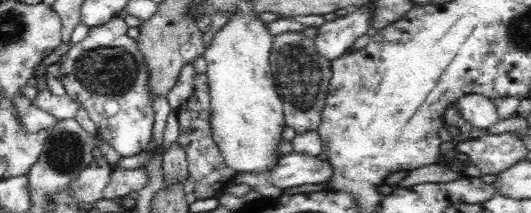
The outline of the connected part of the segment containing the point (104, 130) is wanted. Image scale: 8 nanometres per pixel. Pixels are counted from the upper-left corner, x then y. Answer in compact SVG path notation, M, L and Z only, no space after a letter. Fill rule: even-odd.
M115 16L101 26L89 28L88 35L73 46L59 60L61 64L60 81L67 95L78 102L89 113L90 120L95 124L99 138L117 151L122 157L135 156L145 149L152 141L154 111L151 93L149 93L149 69L145 59L139 54L137 41L127 35L129 26L123 17Z

